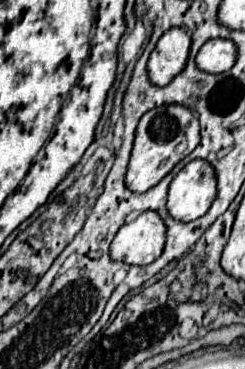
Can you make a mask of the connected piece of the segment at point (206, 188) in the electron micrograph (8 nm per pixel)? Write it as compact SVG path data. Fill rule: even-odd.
M194 159L182 167L168 189L168 211L178 221L202 217L218 195L216 173L204 159Z

